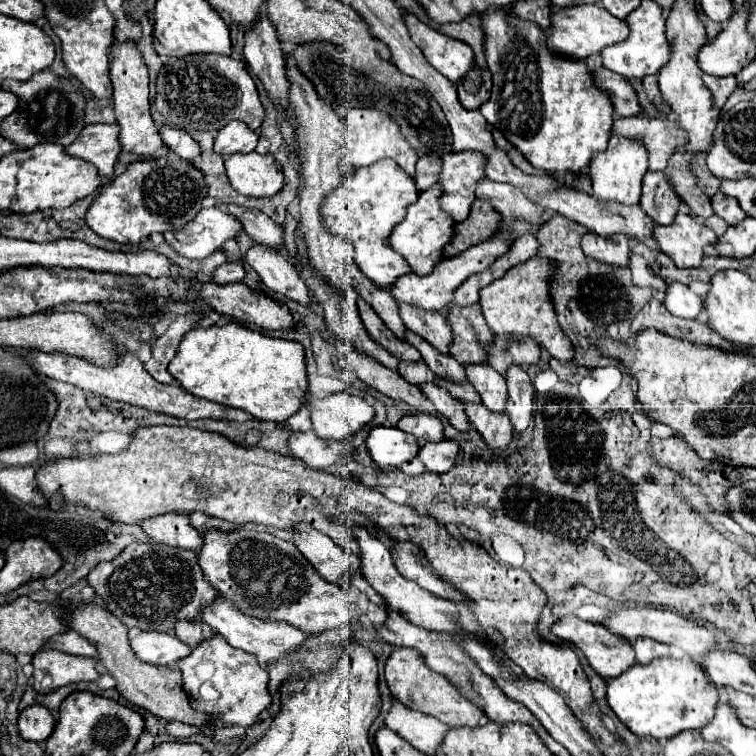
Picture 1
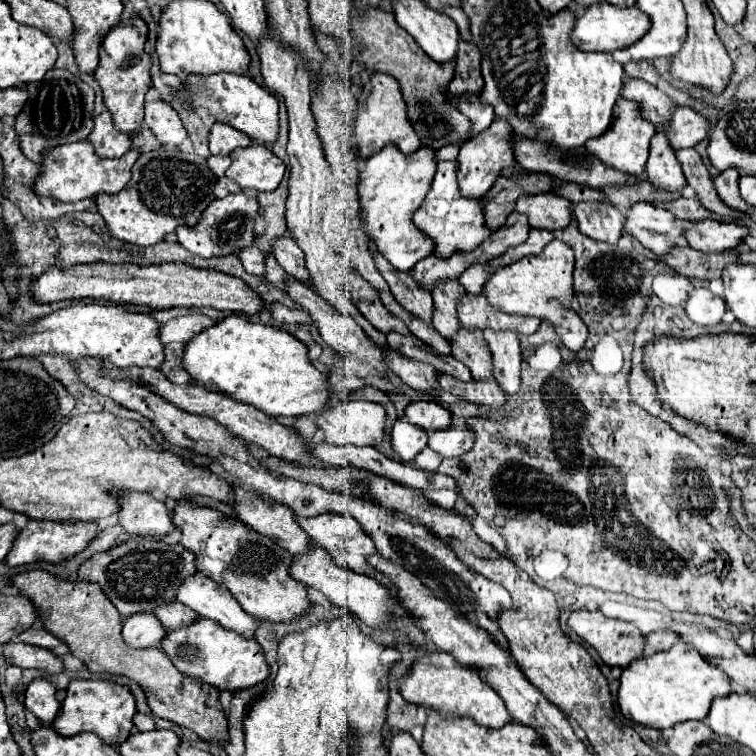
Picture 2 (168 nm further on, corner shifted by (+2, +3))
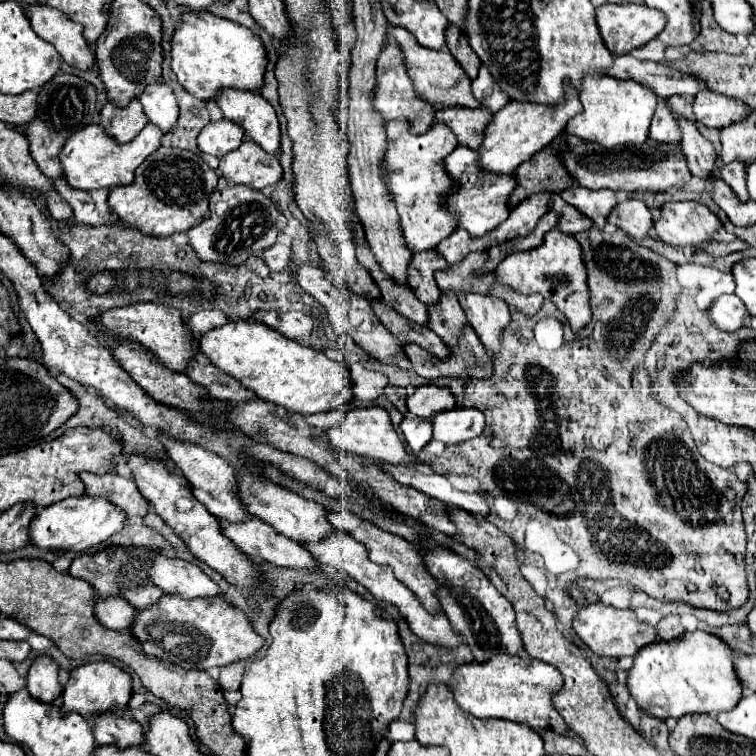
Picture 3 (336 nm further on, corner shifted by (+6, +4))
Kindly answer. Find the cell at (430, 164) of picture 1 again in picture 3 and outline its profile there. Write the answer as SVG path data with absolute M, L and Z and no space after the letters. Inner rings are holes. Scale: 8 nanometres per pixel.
M486 65L480 67L478 77L472 81L472 93L492 113L496 113L498 109L502 109L510 101L510 97L500 89L498 81L492 77L492 73L488 71Z

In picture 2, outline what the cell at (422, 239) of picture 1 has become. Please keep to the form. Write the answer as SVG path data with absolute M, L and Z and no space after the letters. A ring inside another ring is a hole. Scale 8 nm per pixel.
M440 162L432 188L426 194L422 206L412 216L414 226L434 240L434 256L450 258L460 250L474 250L480 242L490 236L490 230L484 226L484 212L480 210L480 200L468 200L458 192L456 184L456 162Z

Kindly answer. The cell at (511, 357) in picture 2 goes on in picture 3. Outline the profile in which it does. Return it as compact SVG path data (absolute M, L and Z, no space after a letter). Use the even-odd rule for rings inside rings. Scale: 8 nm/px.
M460 293L458 301L484 347L498 351L502 329L510 323L508 305L498 297L484 293Z

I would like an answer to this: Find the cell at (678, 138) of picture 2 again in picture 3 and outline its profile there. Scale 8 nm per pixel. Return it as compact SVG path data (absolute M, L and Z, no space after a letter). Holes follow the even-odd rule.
M700 91L694 99L694 115L706 127L722 129L748 117L748 107L744 101L736 101L734 97L724 97L722 93L712 91Z

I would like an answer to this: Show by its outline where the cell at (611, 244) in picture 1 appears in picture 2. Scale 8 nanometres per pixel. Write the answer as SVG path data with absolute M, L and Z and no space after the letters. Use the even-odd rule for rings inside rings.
M586 204L574 206L574 218L578 220L578 230L598 242L618 244L626 218L612 204Z

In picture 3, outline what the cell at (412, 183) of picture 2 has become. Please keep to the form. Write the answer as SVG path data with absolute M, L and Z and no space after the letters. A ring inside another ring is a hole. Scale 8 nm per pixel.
M388 121L388 149L384 161L384 177L390 187L390 195L396 203L406 245L412 253L422 253L436 247L448 233L456 231L448 213L444 213L444 205L440 205L440 197L444 193L452 193L448 187L448 173L444 173L444 157L448 157L456 149L456 137L452 137L452 129L444 129L444 125L434 125L424 135L414 135L408 129L408 121Z

